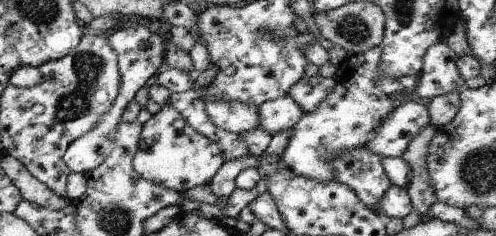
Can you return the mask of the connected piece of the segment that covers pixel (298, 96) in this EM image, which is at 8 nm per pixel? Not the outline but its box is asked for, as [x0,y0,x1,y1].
[288,75,337,112]

